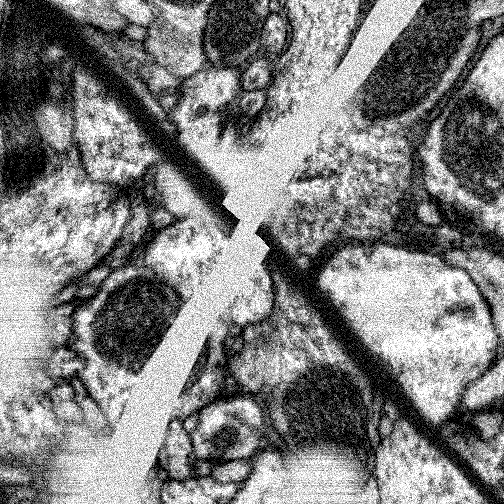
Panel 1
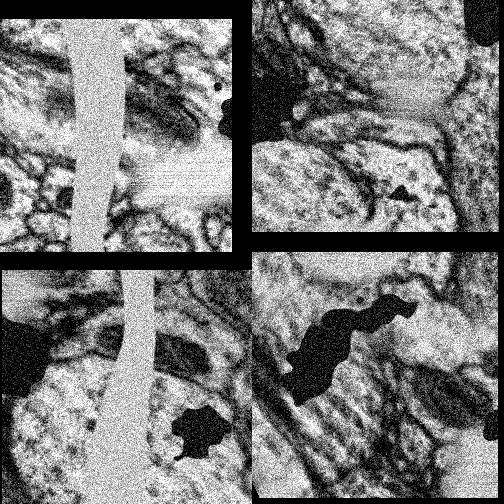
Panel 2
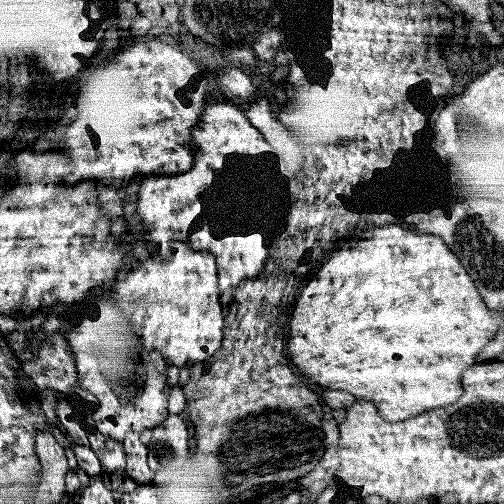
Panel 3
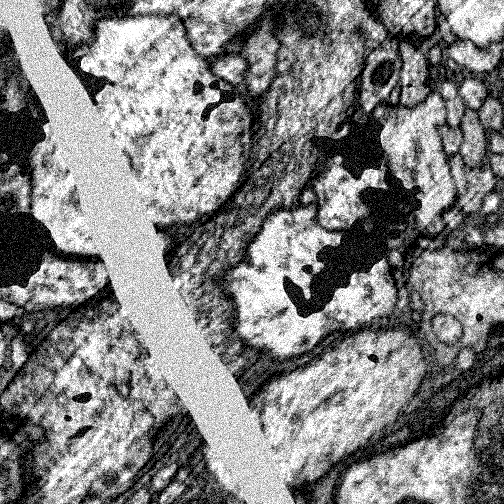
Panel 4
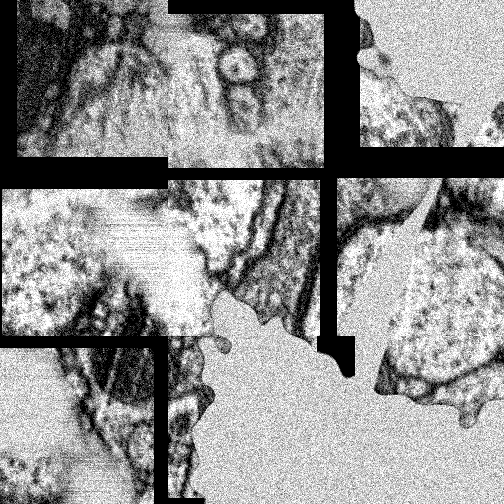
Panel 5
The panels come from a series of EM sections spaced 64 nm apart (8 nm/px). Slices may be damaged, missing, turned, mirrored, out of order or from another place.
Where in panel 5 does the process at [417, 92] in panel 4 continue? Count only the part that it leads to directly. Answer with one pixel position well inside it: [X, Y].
[144, 451]

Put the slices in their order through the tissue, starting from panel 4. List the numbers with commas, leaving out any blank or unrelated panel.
4, 3, 2, 1, 5

